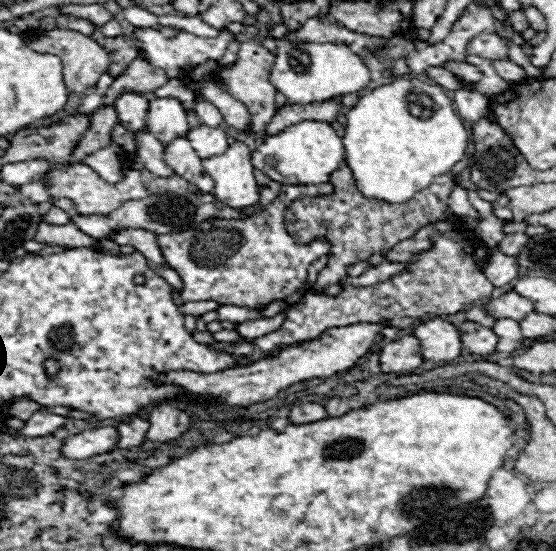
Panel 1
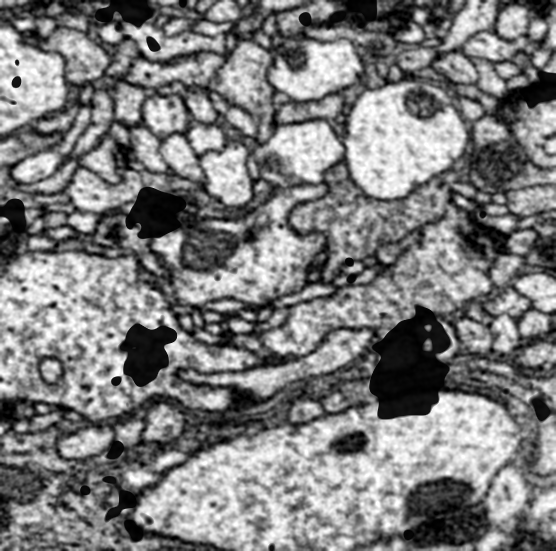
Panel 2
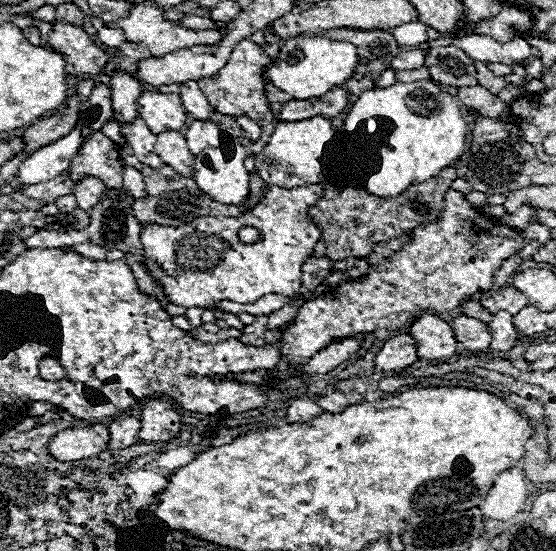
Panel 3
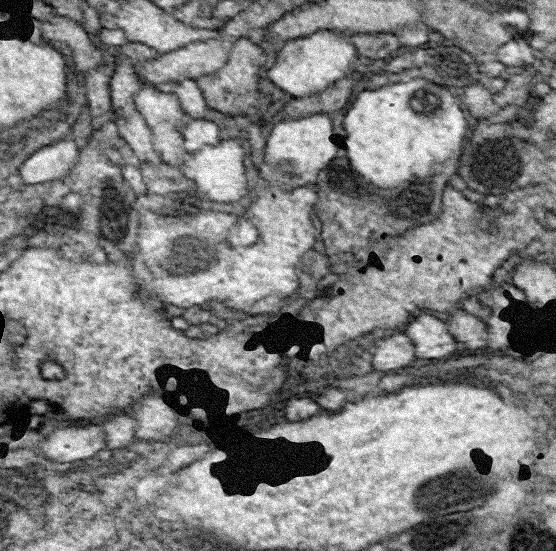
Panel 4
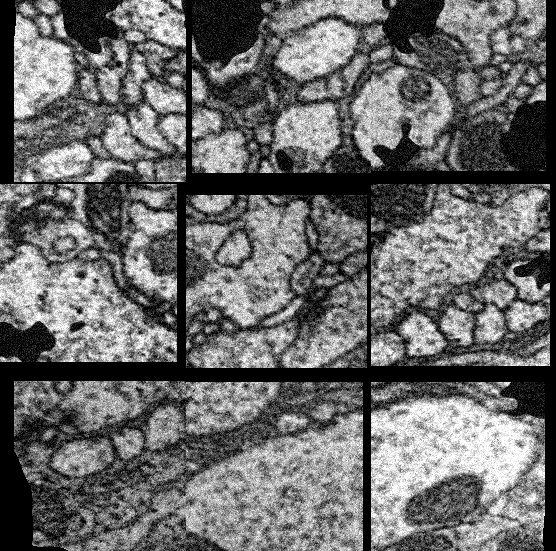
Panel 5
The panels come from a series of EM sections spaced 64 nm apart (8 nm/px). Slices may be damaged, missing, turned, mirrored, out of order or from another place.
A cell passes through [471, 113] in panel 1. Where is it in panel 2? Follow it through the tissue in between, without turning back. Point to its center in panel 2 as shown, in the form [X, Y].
[474, 111]

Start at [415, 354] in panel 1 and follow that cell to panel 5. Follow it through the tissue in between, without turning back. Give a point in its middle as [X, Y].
[386, 349]

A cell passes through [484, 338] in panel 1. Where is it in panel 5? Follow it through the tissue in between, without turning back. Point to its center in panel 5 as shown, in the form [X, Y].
[458, 326]

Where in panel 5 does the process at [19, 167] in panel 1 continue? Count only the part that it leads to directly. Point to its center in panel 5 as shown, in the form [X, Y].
[64, 162]

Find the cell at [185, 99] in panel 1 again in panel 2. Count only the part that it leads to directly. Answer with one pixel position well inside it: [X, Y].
[174, 89]

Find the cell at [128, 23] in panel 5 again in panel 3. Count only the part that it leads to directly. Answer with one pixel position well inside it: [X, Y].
[146, 25]

